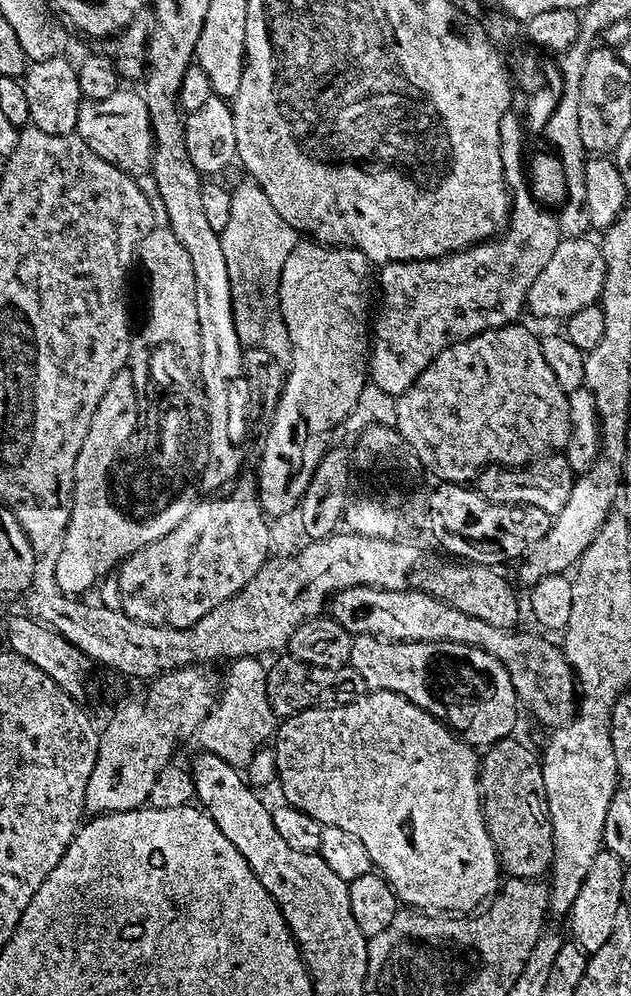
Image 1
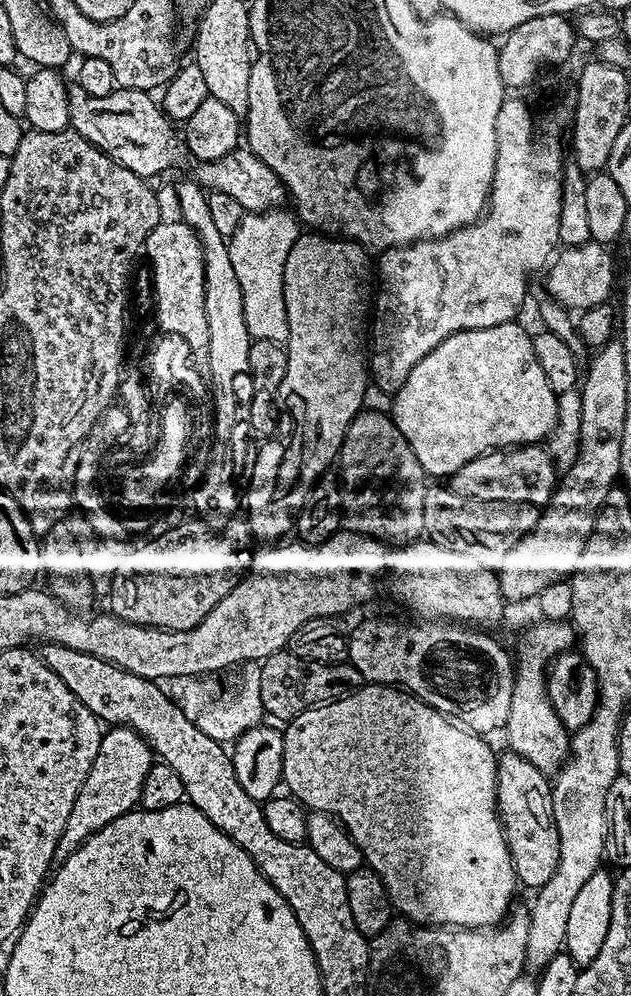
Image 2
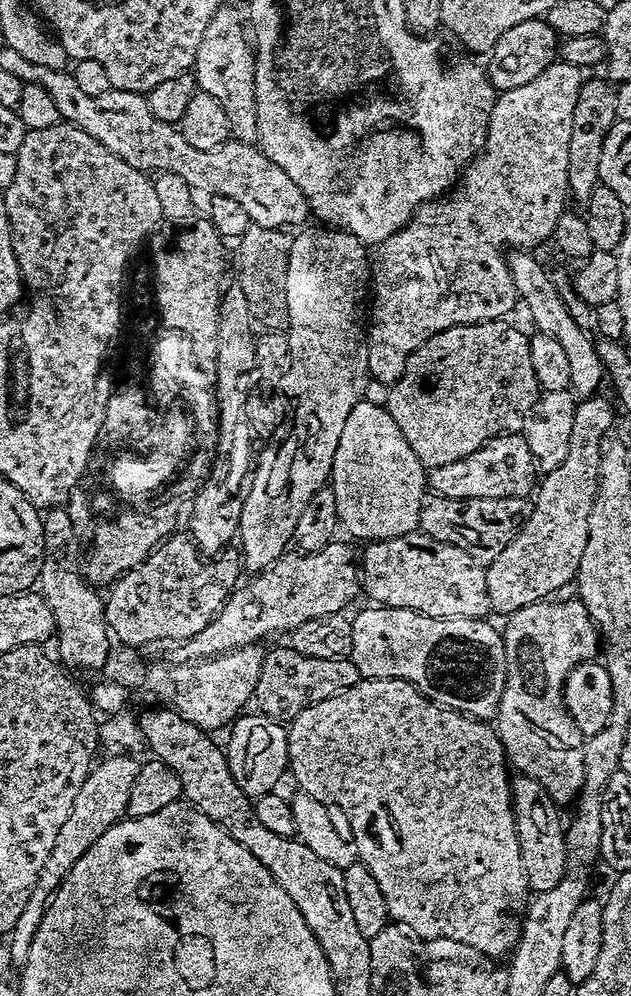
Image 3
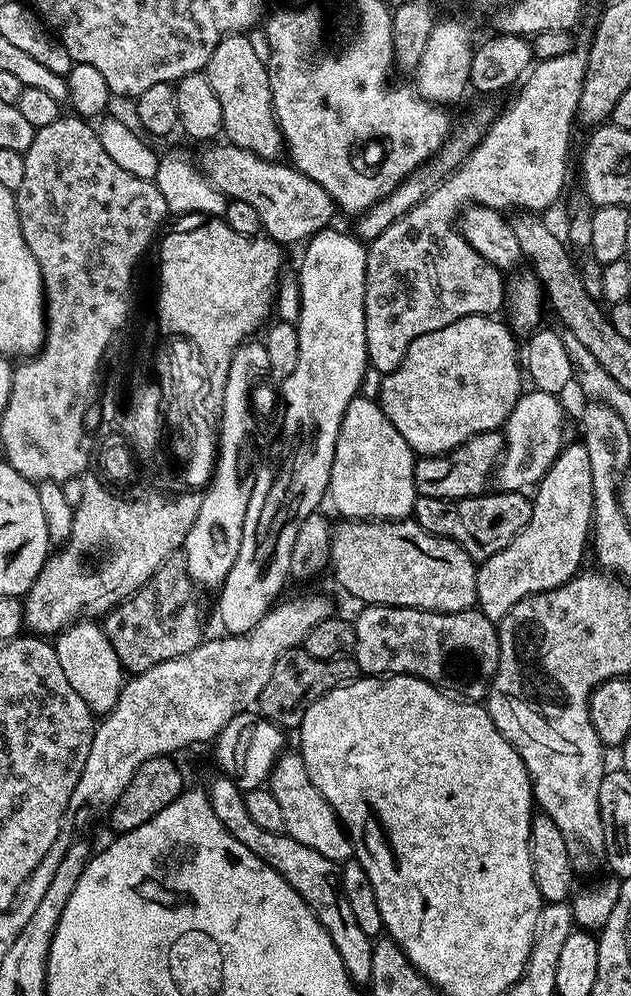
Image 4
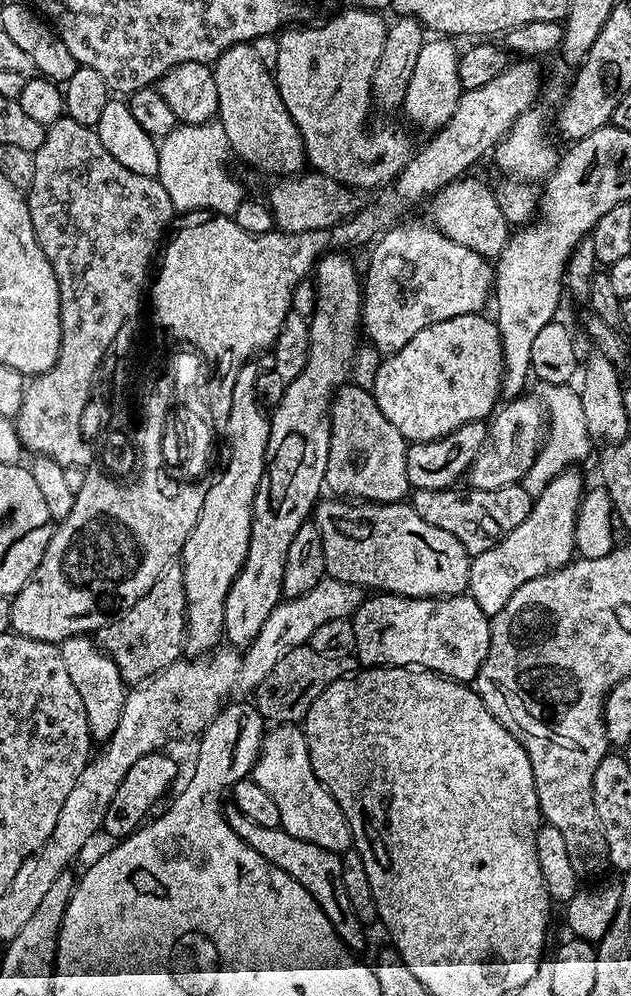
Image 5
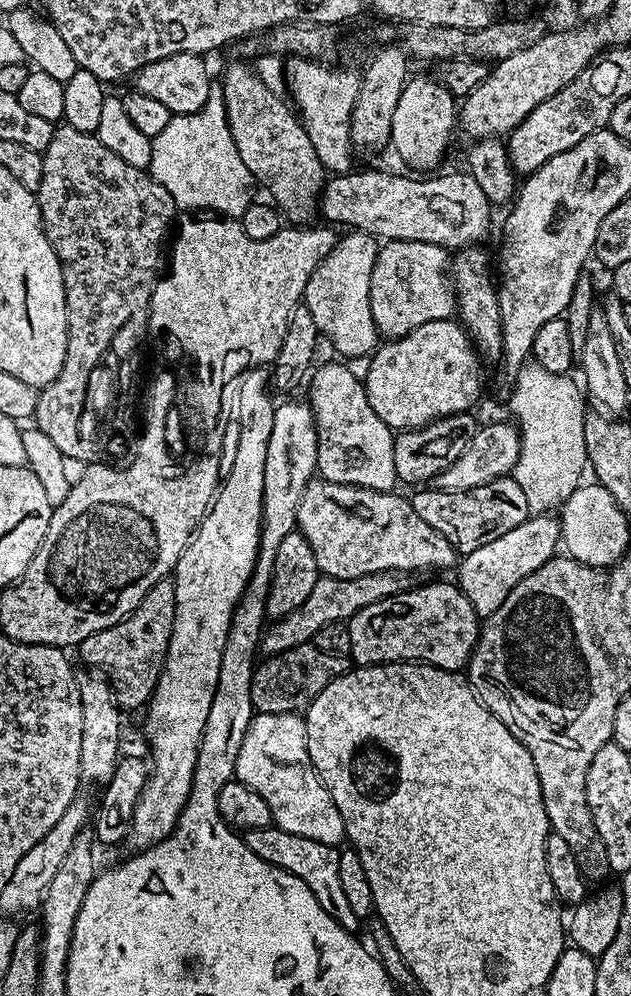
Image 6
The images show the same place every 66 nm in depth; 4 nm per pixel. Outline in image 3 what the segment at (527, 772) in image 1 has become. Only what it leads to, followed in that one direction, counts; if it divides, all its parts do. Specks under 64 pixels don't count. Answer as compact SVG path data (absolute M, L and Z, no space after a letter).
M517 775L511 781L512 807L516 814L518 844L522 850L522 864L526 870L529 889L533 893L554 890L564 878L568 865L565 821L560 821L561 809L552 801L550 794L538 781L529 776Z

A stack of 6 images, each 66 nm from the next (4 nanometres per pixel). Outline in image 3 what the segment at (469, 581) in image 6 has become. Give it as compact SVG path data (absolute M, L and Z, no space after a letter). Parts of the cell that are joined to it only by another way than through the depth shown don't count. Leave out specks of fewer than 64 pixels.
M597 394L577 403L566 458L557 469L543 473L534 492L536 504L534 500L524 525L506 550L485 567L486 588L493 613L517 612L522 606L537 604L539 600L556 594L560 587L575 581L582 562L582 550L586 550L590 510L598 490L600 441L613 431L613 401L609 400L604 394Z

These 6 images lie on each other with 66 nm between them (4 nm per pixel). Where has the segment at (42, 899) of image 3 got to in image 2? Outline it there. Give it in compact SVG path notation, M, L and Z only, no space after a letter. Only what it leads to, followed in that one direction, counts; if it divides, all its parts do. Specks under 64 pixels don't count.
M112 726L101 735L98 754L90 766L90 774L86 774L86 782L74 802L74 810L70 810L70 818L66 818L66 830L62 830L62 838L58 838L57 861L67 860L95 832L139 805L144 779L153 763L152 749L131 726Z

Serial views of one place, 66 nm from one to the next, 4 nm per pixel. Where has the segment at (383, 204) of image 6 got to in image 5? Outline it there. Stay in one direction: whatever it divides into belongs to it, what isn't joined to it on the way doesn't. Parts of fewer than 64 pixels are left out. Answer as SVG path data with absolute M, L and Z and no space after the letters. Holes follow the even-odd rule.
M315 170L280 178L273 184L276 185L266 195L266 203L272 211L275 227L281 232L313 232L332 228L358 211L357 193L353 189ZM468 174L450 182L427 201L428 212L432 215L430 223L433 228L446 234L446 238L466 246L466 250L474 250L482 258L495 258L506 246L510 225L502 210L498 210L495 191L474 177Z

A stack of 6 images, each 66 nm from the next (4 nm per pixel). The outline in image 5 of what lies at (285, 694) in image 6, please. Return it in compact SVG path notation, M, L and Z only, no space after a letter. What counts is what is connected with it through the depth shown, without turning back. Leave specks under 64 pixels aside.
M307 646L290 649L274 663L270 674L266 675L265 680L254 691L254 703L258 714L264 721L273 725L299 725L310 710L314 698L318 698L318 694L322 694L326 686L361 671L361 668L362 665L355 656L325 658Z

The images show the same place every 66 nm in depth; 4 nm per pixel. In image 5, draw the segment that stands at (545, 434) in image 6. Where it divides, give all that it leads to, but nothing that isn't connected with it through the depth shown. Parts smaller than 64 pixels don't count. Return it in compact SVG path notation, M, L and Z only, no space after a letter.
M546 384L539 390L541 392L538 392L538 396L547 412L547 435L540 445L540 452L534 458L533 465L522 481L524 489L533 498L539 496L542 490L546 490L546 486L558 474L579 465L579 460L586 459L588 451L594 447L594 441L586 430L586 414L582 414L579 391L567 384Z

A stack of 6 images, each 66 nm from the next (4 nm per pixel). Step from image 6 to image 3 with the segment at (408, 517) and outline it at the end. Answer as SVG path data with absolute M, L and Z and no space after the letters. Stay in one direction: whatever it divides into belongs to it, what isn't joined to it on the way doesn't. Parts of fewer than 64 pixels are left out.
M417 530L415 532L407 532L406 535L399 536L398 538L390 538L389 540L381 540L379 542L368 542L363 545L363 548L362 572L364 577L362 580L362 592L365 597L368 595L372 599L369 601L375 602L377 605L386 608L409 608L410 610L421 612L434 618L478 618L482 620L492 612L490 593L486 588L485 565L478 563L474 558L470 558L470 554L466 554L466 550L458 550L458 546L450 546L446 542L438 542L434 538L425 536L423 532Z

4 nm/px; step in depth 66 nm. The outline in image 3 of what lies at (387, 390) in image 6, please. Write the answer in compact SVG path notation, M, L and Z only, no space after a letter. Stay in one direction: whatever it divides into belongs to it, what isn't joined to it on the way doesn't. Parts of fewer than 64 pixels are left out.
M504 318L483 320L477 324L459 324L434 334L414 350L406 362L406 370L389 387L388 413L398 422L398 430L402 430L406 442L410 442L410 450L418 454L425 469L458 462L458 458L474 454L486 441L501 434L519 433L540 400L542 393L530 362L528 336L508 322Z

